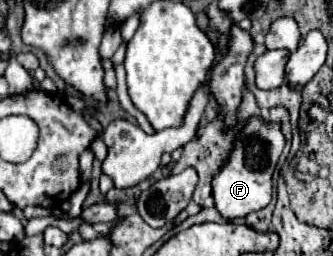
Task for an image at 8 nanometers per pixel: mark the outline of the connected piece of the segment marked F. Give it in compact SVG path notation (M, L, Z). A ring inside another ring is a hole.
M252 117L248 121L240 137L236 139L236 145L228 163L218 171L218 175L212 181L212 195L216 201L216 209L224 219L228 221L244 219L252 211L258 211L270 203L272 173L282 149L284 149L284 135L280 131L280 125L266 123L258 117Z

